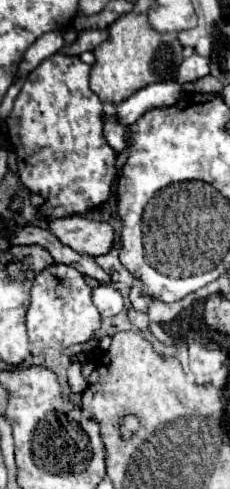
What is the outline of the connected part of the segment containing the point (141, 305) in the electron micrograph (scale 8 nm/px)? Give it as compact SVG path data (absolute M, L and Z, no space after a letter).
M134 284L132 290L130 290L130 294L128 294L128 300L130 300L130 304L132 304L132 308L134 308L136 312L148 314L148 302L146 302L144 298L140 298L138 294L140 294L140 288L138 288L138 284Z

